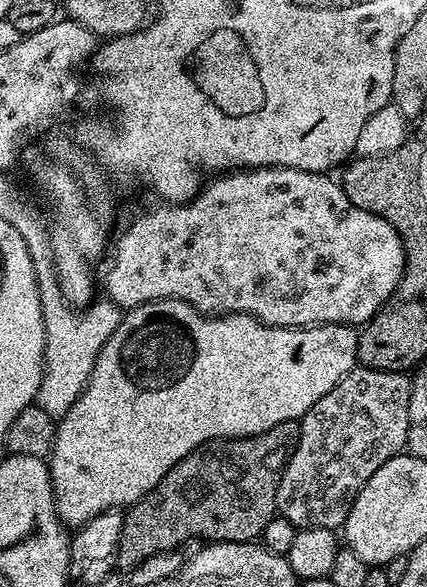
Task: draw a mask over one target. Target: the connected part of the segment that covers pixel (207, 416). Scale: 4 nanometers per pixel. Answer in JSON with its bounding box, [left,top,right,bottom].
[48,300,358,530]

